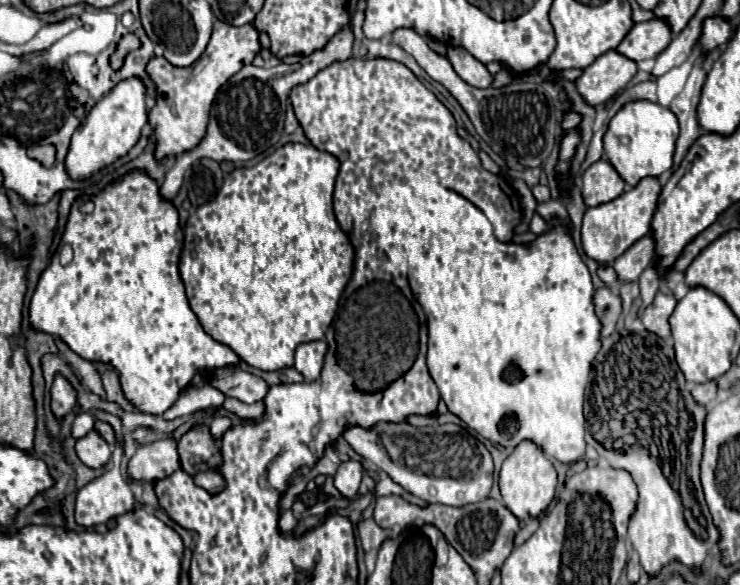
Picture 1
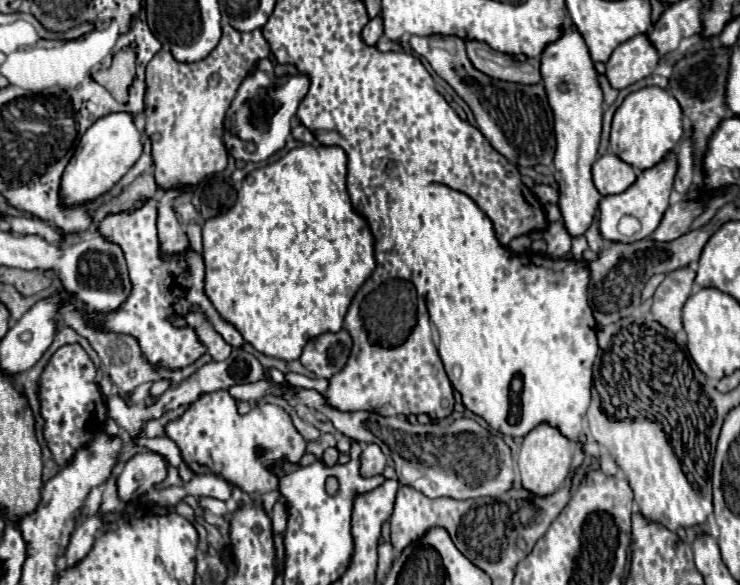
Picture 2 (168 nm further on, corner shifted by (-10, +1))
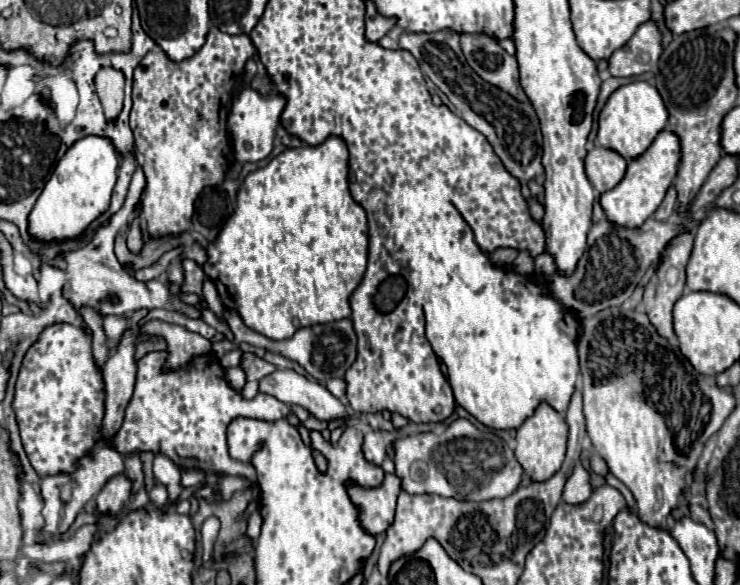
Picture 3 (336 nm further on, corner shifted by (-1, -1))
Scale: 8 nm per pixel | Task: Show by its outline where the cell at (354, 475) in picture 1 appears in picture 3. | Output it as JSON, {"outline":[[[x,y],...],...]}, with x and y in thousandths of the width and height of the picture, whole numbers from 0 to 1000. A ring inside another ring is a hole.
{"outline":[[[499,735],[493,742],[491,773],[493,773],[493,783],[499,790],[504,790],[504,793],[515,793],[520,786],[523,759],[520,759],[520,749],[518,749],[518,738],[515,735]]]}

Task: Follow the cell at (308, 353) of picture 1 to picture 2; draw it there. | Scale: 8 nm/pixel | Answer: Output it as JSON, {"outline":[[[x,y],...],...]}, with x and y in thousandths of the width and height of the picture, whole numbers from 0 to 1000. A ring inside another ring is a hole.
{"outline":[[[459,564],[454,571],[443,568],[427,574],[424,581],[416,581],[416,588],[408,598],[405,619],[430,646],[446,646],[465,629],[473,595],[476,581],[468,564]]]}

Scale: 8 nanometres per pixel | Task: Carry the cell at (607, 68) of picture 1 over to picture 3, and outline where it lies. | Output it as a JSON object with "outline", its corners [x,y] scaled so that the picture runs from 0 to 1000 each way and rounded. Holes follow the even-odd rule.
{"outline":[[[882,34],[869,38],[853,68],[828,89],[823,123],[828,130],[861,130],[882,116],[896,89],[896,62]]]}

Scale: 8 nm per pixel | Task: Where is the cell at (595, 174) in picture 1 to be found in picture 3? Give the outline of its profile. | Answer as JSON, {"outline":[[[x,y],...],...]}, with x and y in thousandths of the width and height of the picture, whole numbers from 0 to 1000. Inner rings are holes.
{"outline":[[[804,250],[796,256],[791,270],[793,304],[801,315],[801,321],[812,332],[831,321],[839,311],[839,304],[845,301],[845,287],[847,287],[847,274],[823,253]]]}

